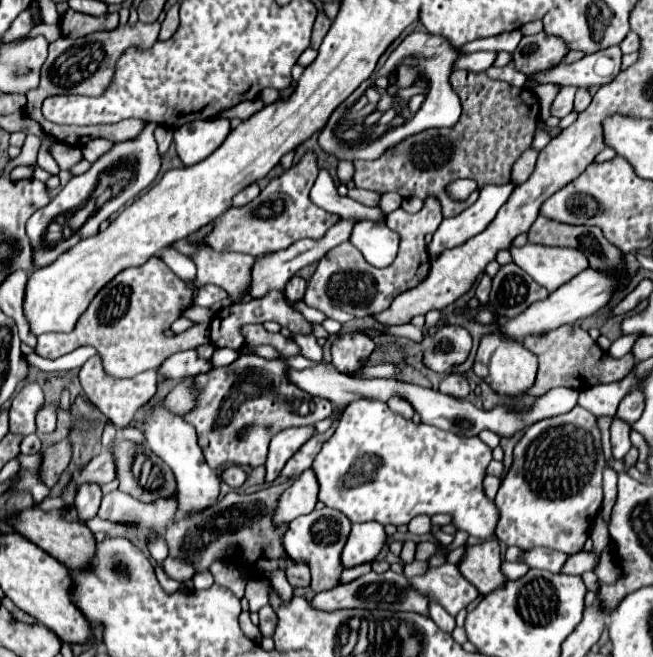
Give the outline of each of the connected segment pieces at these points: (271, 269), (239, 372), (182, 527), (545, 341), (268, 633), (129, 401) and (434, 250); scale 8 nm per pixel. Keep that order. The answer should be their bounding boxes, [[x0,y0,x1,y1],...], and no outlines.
[[249,219,355,299],[185,355,333,469],[165,483,311,589],[523,325,635,397],[259,607,277,637],[79,355,157,429],[429,183,513,255]]

